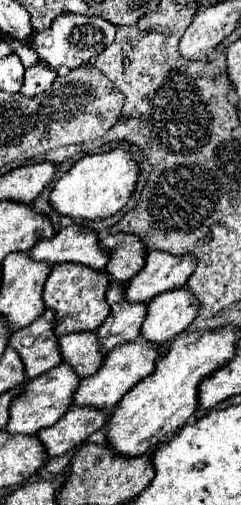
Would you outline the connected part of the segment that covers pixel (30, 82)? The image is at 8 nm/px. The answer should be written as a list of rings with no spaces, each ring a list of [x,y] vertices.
[[[36,64],[32,68],[26,68],[24,86],[22,86],[20,92],[24,96],[36,96],[36,94],[48,90],[54,80],[56,80],[56,72],[52,68],[46,68],[42,64]]]

